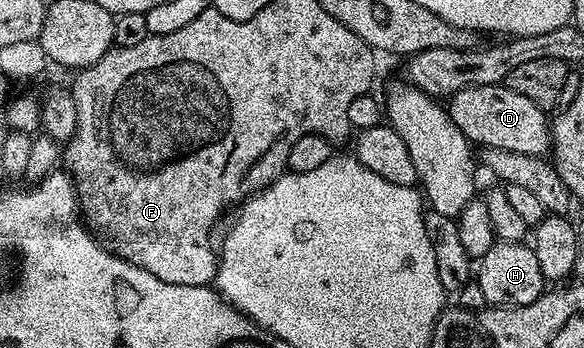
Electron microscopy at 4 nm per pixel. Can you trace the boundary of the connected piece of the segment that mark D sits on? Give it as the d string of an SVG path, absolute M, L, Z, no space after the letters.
M507 84L465 87L448 99L447 107L449 117L472 145L481 144L480 147L483 148L511 150L512 153L523 153L528 156L543 156L550 151L551 126L546 111L523 94L511 90Z

